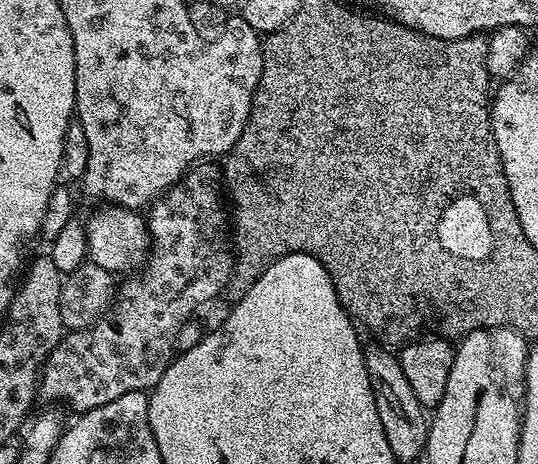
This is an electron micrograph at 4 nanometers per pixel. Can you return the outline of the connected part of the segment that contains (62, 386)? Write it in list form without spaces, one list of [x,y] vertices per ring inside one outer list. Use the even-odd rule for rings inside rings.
[[[200,163],[189,169],[183,179],[188,189],[173,187],[151,206],[150,239],[154,248],[150,261],[152,269],[145,268],[129,276],[125,280],[129,281],[121,289],[119,286],[114,312],[111,314],[112,325],[97,323],[90,329],[69,332],[49,355],[40,371],[38,397],[41,402],[61,401],[73,409],[73,414],[79,415],[94,407],[102,407],[102,403],[110,403],[110,399],[118,399],[118,395],[152,390],[174,360],[172,348],[176,345],[176,336],[187,323],[192,309],[214,300],[219,293],[221,296],[227,290],[228,280],[234,272],[234,249],[230,244],[230,217],[224,214],[226,201],[222,196],[222,173],[217,166],[215,169],[212,165],[215,164]]]

